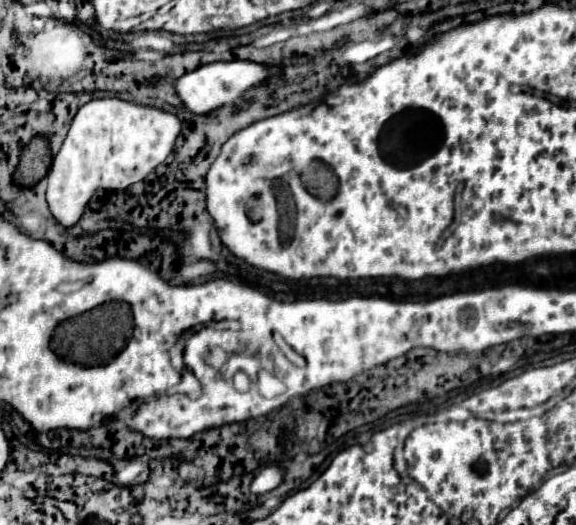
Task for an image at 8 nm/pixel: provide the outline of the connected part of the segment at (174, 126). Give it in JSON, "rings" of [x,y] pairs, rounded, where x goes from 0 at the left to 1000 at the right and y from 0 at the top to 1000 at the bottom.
{"rings":[[[168,187],[141,202],[82,331],[82,389],[99,427],[109,434],[130,430],[165,362],[217,362],[245,347],[293,297],[311,251],[311,225],[276,206],[241,202],[210,187]]]}

